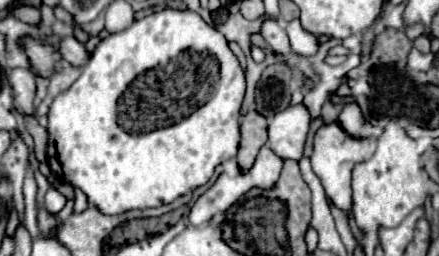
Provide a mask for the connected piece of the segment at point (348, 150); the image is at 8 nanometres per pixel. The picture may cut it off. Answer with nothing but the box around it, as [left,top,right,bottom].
[310,124,358,198]

